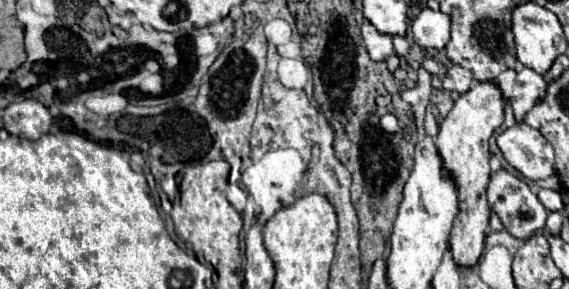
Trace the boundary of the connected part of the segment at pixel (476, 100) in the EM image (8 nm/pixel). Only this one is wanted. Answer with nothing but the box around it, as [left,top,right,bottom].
[436,81,504,267]

